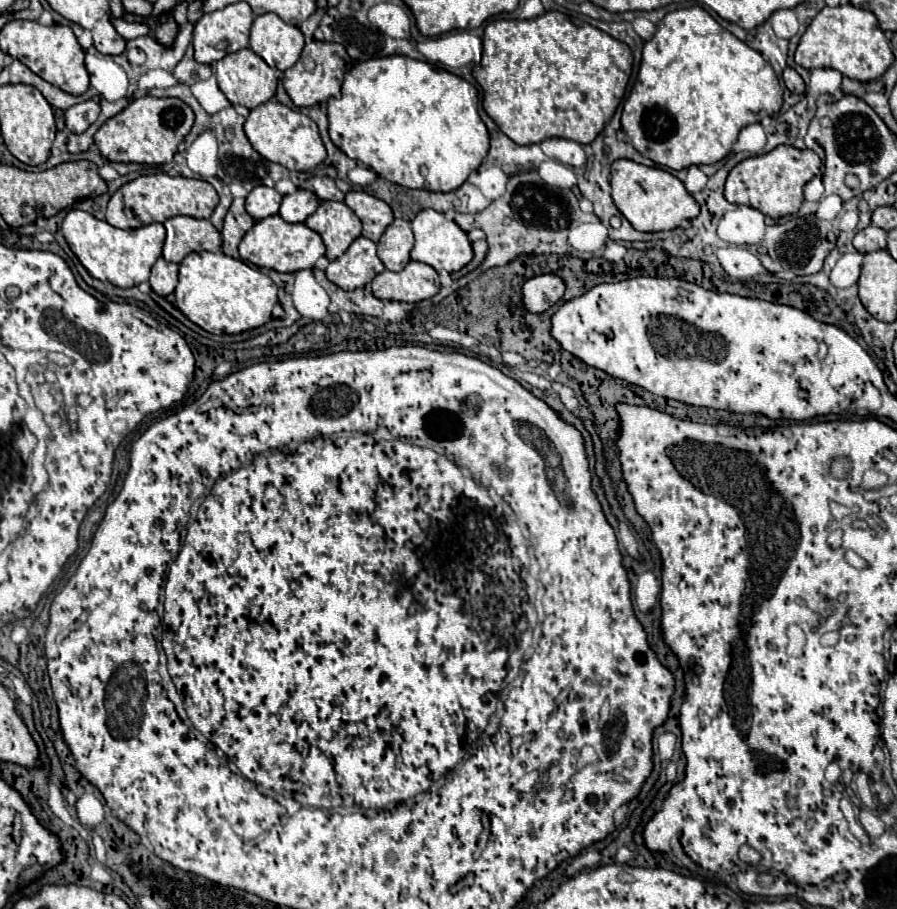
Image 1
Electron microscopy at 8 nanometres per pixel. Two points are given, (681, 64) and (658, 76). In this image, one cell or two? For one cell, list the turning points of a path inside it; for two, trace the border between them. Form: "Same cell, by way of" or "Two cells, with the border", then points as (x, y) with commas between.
Same cell, by way of (669, 72)

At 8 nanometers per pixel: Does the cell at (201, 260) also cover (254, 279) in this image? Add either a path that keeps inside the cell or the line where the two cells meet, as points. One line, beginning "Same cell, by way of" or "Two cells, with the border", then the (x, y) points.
Same cell, by way of (229, 264)

